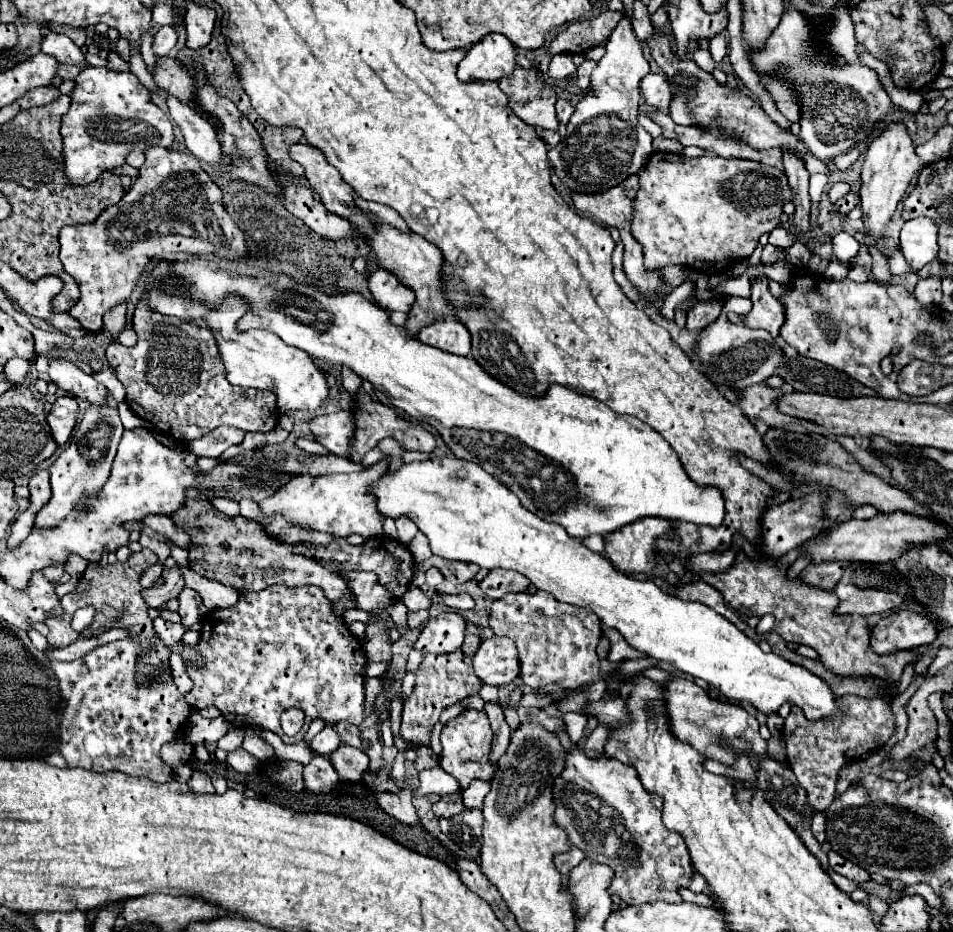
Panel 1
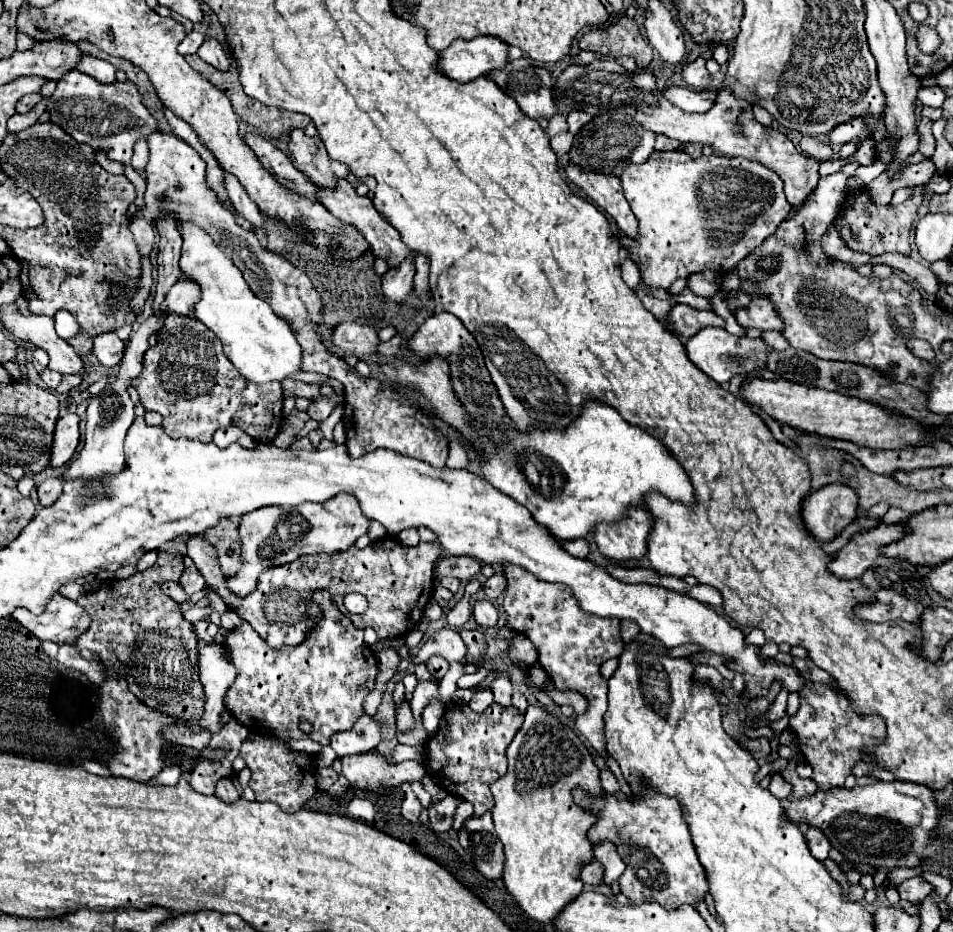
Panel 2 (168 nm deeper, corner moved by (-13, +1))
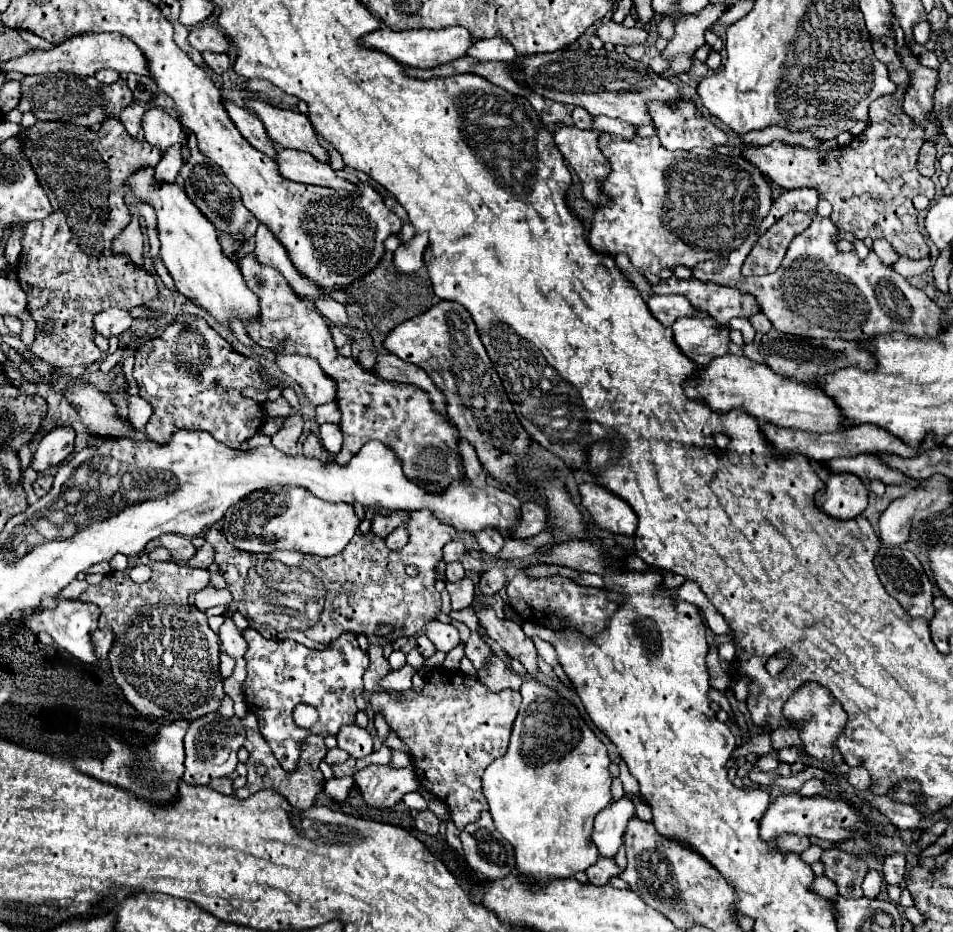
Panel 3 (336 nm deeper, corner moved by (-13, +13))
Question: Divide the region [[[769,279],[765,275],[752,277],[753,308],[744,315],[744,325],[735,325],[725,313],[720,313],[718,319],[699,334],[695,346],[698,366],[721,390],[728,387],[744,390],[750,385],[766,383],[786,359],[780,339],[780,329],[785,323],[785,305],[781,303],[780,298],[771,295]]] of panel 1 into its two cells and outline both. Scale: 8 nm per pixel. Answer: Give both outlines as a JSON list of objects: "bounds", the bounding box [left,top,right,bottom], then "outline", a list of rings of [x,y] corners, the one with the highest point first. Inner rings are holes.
[{"bounds":[744,277,785,338],"outline":[[[752,277],[753,308],[744,315],[745,326],[768,331],[771,336],[780,338],[780,329],[785,323],[785,305],[769,290],[769,277]]]},{"bounds":[695,313,786,390],"outline":[[[720,313],[717,320],[701,330],[695,349],[699,359],[698,366],[701,368],[702,373],[710,378],[719,389],[732,387],[733,389],[744,390],[750,385],[766,383],[771,375],[776,374],[777,369],[786,359],[782,345],[781,339],[771,336],[768,331],[753,329],[745,325],[735,325],[735,323],[729,321],[725,313]]]}]

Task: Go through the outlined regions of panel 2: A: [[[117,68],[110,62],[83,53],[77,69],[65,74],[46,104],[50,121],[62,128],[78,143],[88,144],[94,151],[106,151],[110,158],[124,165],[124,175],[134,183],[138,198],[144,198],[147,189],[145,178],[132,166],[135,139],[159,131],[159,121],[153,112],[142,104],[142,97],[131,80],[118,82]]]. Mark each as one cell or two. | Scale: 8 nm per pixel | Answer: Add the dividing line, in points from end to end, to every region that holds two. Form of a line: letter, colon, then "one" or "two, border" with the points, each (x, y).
A: two, border (77, 69), (103, 84), (117, 81)

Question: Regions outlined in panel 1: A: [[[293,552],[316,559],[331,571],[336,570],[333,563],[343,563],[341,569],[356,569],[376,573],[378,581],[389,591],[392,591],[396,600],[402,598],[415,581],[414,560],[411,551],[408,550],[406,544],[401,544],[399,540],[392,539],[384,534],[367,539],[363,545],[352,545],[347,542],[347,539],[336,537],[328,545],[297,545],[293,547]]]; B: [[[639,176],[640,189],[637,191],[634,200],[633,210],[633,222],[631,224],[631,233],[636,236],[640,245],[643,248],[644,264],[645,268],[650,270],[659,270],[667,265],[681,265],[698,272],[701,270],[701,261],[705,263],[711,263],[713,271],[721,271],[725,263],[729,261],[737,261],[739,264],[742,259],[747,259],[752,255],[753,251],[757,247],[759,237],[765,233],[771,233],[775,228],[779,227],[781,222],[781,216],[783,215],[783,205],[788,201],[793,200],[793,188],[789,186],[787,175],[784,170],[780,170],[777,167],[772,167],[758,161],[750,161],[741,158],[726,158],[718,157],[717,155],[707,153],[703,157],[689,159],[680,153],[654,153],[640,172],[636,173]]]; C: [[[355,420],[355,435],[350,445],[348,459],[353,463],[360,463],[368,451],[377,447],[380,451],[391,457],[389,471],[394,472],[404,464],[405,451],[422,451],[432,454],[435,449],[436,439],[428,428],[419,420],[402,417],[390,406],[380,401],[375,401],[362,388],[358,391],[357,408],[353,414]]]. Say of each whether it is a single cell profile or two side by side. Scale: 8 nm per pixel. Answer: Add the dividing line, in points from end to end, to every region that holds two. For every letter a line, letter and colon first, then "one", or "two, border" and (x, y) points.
A: one
B: one
C: two, border (376, 446), (385, 436), (391, 436), (406, 450)

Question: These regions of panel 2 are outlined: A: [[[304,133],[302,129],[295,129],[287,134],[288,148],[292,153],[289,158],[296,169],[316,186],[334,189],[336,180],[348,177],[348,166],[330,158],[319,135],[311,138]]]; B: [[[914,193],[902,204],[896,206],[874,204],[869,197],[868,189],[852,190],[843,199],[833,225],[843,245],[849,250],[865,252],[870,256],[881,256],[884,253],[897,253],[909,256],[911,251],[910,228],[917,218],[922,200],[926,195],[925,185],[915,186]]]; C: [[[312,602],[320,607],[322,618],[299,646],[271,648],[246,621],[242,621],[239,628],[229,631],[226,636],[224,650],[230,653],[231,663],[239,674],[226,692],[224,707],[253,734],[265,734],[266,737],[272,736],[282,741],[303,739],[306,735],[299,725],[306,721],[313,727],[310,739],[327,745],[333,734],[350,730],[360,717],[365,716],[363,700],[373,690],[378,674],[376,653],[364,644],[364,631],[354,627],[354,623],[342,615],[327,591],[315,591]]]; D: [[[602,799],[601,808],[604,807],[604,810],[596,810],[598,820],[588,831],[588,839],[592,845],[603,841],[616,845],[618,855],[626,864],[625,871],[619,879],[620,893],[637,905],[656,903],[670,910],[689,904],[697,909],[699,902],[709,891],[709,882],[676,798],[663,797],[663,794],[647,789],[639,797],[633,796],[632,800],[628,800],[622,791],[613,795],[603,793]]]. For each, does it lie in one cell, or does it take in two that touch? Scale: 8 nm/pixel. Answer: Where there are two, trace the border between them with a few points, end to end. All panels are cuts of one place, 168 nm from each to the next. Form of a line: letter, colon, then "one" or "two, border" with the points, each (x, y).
A: one
B: one
C: one
D: one

